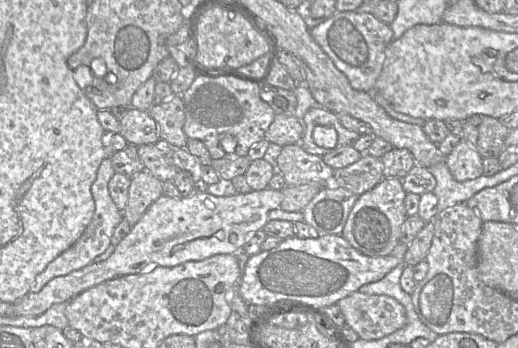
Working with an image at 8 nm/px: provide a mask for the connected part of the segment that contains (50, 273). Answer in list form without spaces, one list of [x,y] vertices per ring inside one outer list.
[[[108,156],[99,165],[96,179],[91,186],[95,211],[90,223],[74,244],[52,260],[45,270],[36,276],[30,287],[31,293],[39,292],[51,279],[55,277],[67,275],[92,263],[93,260],[98,255],[102,254],[111,244],[113,231],[123,219],[123,212],[116,207],[108,190],[108,183],[114,174],[115,170]]]

